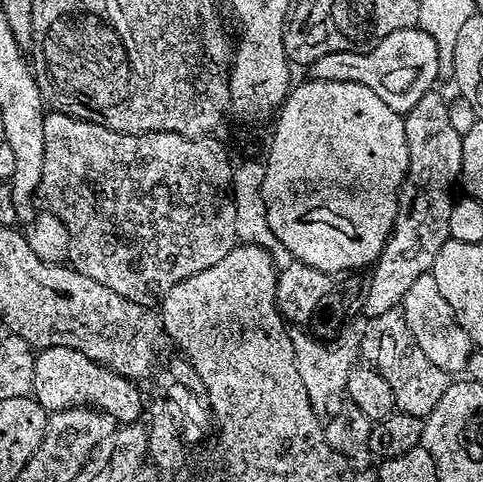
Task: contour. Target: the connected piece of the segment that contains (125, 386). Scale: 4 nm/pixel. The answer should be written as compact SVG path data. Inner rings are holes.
M66 345L45 346L36 356L34 375L30 382L32 396L50 413L59 409L97 408L121 424L135 424L142 413L139 386L82 351Z

